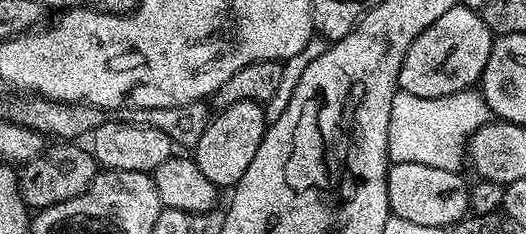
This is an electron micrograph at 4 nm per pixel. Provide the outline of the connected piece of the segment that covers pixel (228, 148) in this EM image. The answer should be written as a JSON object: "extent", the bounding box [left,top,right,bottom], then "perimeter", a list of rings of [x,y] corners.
{"extent":[193,100,267,189],"perimeter":[[[256,100],[233,102],[233,106],[218,109],[204,126],[204,133],[193,147],[195,165],[216,188],[230,189],[239,181],[241,174],[249,170],[249,162],[253,162],[253,154],[257,154],[257,146],[261,146],[267,125],[264,105]]]}

